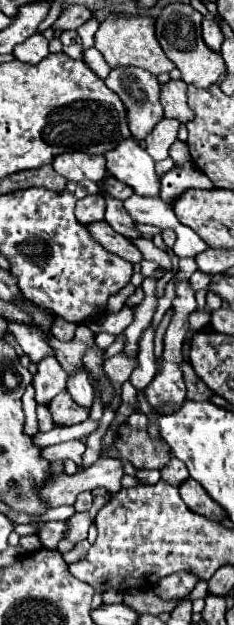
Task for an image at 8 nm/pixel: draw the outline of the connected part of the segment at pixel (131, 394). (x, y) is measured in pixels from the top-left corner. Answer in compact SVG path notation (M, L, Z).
M126 381L122 385L121 400L126 403L130 403L135 407L136 411L139 411L137 406L137 390L131 385L129 381Z

